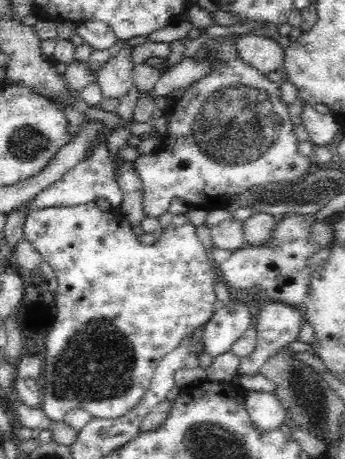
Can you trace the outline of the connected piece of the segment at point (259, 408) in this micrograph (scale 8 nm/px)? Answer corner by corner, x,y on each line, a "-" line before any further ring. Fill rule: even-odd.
244,391
243,395
247,412
255,428
269,431
285,423
286,410
272,393

